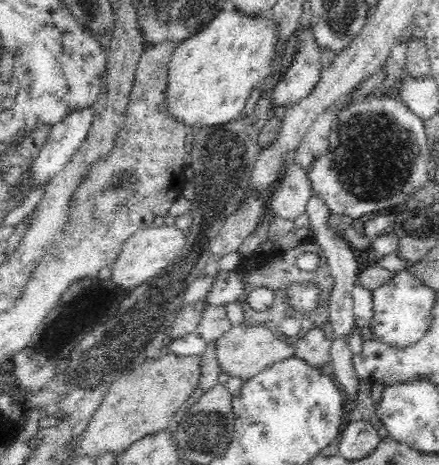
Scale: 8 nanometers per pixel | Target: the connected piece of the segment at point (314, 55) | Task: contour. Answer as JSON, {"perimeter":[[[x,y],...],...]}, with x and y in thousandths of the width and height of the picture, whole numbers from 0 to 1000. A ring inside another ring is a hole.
{"perimeter":[[[708,60],[681,71],[681,92],[663,138],[647,166],[620,191],[624,226],[667,226],[715,194],[736,148],[729,138],[729,105]]]}

